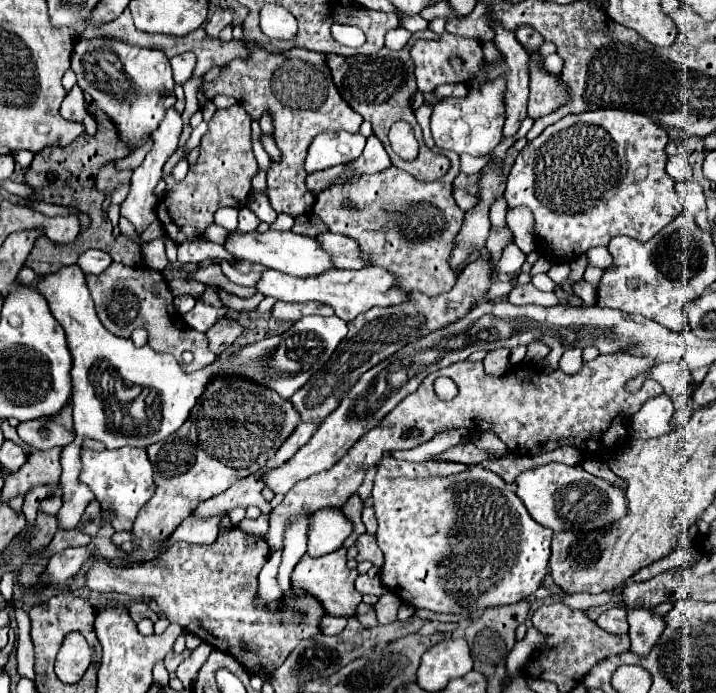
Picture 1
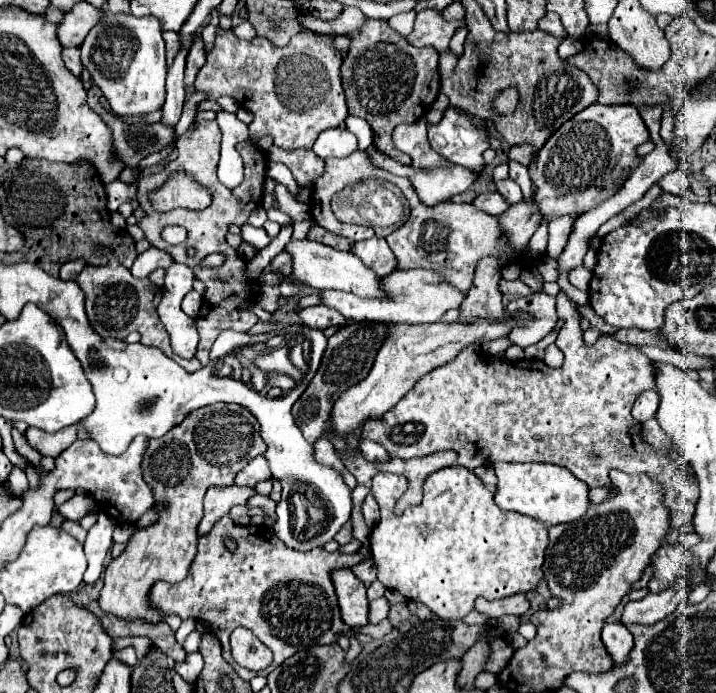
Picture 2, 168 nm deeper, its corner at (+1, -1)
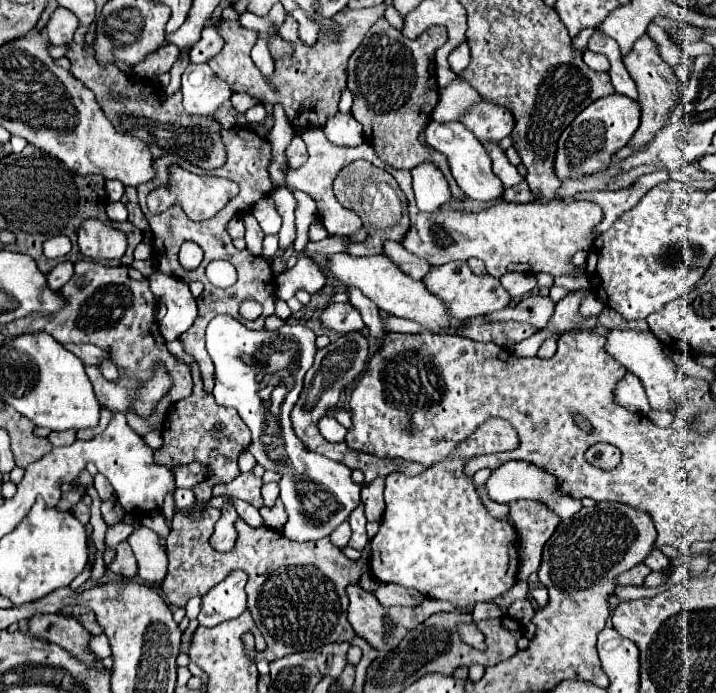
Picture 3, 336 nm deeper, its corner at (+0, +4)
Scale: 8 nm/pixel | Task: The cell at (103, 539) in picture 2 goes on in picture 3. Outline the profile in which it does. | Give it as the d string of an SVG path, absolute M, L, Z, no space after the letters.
M126 523L108 525L106 537L104 537L104 545L106 545L108 549L116 549L116 545L118 545L120 541L124 541L130 533L132 533L132 525L126 525Z

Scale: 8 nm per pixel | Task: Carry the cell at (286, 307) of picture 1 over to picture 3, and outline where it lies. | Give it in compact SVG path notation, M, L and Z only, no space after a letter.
M328 303L320 315L320 321L326 329L338 333L360 331L364 327L360 311L350 303Z

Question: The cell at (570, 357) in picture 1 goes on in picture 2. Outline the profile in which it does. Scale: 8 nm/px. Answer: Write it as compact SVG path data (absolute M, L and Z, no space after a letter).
M549 344L547 348L545 348L545 358L543 358L551 368L557 368L557 366L561 366L563 364L563 354L561 354L561 350L557 350L557 346L555 344Z

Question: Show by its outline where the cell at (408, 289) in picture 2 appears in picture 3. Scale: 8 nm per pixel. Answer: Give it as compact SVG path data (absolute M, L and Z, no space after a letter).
M450 261L446 265L432 267L430 275L426 275L422 279L422 283L426 285L426 289L430 289L434 295L438 295L440 301L446 301L446 305L450 305L450 317L458 317L458 319L466 319L466 317L474 317L474 315L486 315L486 313L504 309L510 301L510 295L500 285L500 279L494 279L490 275L476 277L468 269L468 265L462 261Z

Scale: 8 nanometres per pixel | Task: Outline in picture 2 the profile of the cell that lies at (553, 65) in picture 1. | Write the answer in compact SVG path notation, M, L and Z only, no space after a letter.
M565 38L559 46L559 56L561 58L569 58L569 56L575 56L577 52L583 50L583 40L581 38Z

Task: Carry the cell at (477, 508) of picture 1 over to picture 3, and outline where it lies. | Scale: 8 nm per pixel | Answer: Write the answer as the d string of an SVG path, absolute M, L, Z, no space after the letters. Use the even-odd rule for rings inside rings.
M490 419L482 423L468 438L468 443L458 445L446 459L428 467L418 477L406 477L402 473L390 473L386 477L384 487L384 501L386 511L380 521L380 529L372 539L372 573L382 583L396 583L402 587L412 587L420 591L428 599L450 601L462 613L472 611L472 607L480 601L494 601L502 593L514 587L518 575L518 533L510 519L496 519L488 513L486 505L482 503L472 479L464 475L464 459L466 457L511 451L518 447L516 431L510 427L508 421ZM432 471L438 471L438 477L430 477Z

